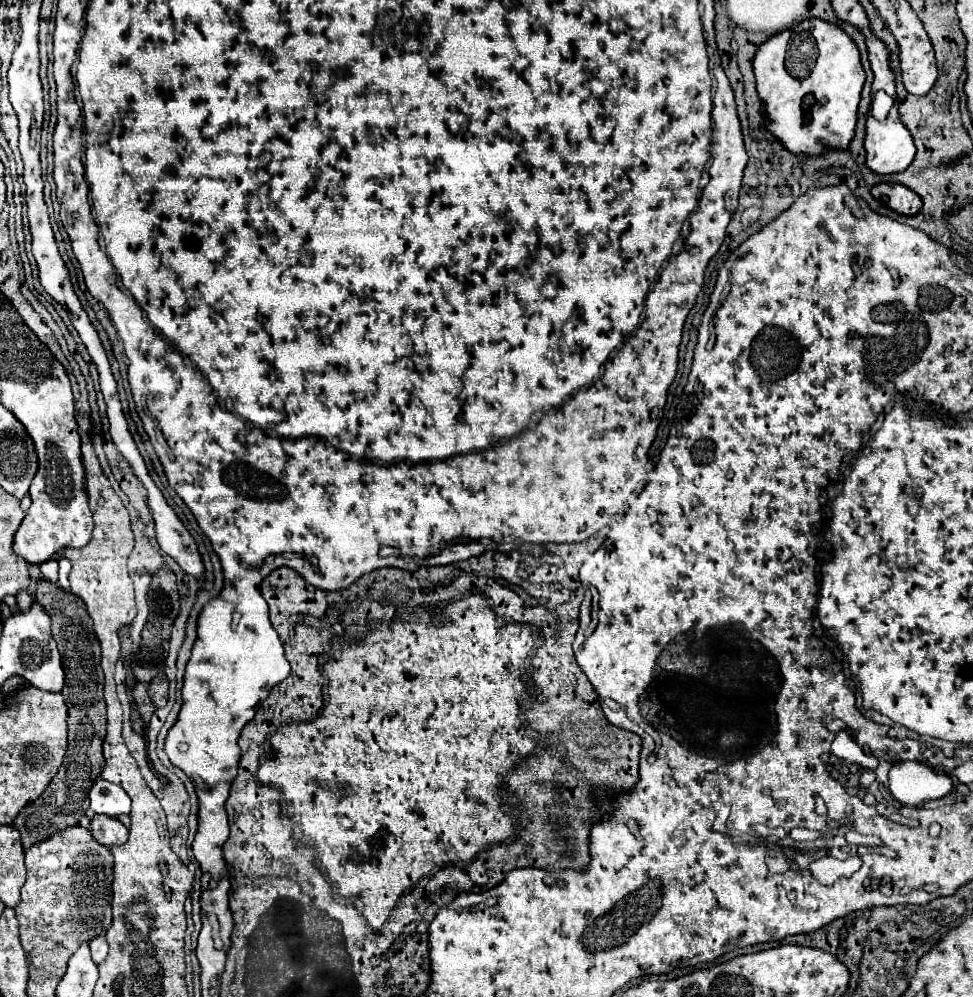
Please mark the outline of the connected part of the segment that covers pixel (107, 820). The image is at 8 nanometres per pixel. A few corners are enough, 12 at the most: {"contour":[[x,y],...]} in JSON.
{"contour":[[95,815],[89,831],[101,845],[121,845],[129,837],[119,819]]}

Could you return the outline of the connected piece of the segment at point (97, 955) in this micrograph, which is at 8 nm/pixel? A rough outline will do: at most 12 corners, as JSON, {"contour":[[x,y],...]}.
{"contour":[[105,935],[89,941],[91,957],[99,965],[107,957]]}

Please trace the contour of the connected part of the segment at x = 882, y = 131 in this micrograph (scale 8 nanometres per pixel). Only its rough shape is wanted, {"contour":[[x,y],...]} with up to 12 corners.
{"contour":[[897,107],[883,123],[867,119],[867,167],[897,173],[915,145]]}

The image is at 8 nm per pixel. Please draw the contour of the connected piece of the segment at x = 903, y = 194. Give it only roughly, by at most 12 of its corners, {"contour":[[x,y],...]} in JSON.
{"contour":[[879,183],[875,199],[903,215],[923,205],[915,191],[899,183]]}

